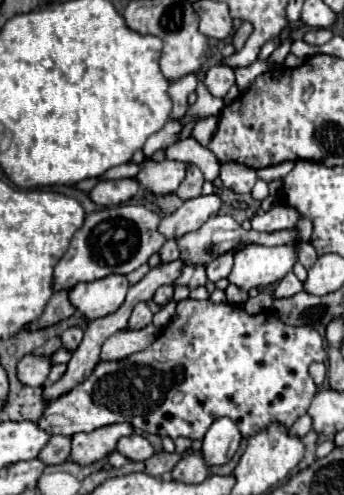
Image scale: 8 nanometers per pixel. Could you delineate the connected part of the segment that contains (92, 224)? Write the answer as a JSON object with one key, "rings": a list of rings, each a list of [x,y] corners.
{"rings":[[[120,204],[90,212],[82,228],[74,234],[68,252],[54,268],[54,290],[72,288],[78,282],[92,282],[110,274],[130,274],[148,258],[160,252],[166,238],[158,232],[160,216],[140,204]]]}

